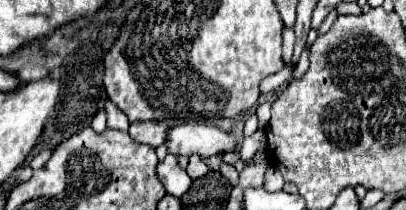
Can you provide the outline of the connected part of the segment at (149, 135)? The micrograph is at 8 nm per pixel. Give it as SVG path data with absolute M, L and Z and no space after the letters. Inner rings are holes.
M135 121L129 127L129 135L133 135L133 139L141 143L149 143L153 147L167 143L167 131L169 131L169 125L159 121Z

